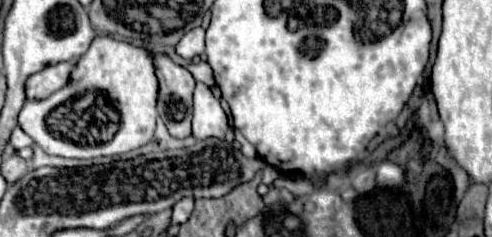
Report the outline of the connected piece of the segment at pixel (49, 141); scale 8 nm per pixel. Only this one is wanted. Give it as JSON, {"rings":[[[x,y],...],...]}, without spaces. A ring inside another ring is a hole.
{"rings":[[[97,35],[93,45],[89,47],[87,55],[81,57],[77,71],[71,73],[71,81],[59,89],[57,93],[49,95],[47,99],[27,99],[21,113],[19,113],[19,127],[47,153],[59,157],[72,157],[83,161],[83,167],[98,162],[115,161],[127,151],[147,145],[155,133],[155,119],[157,119],[157,79],[155,67],[151,63],[151,55],[143,47],[135,47],[123,41],[117,41],[109,35]],[[83,93],[101,93],[105,101],[101,101],[101,119],[95,119],[97,131],[93,133],[89,125],[89,133],[79,133],[77,123],[55,123],[51,127],[49,117],[53,109],[63,103],[75,101]],[[79,133],[79,135],[77,135]]]}

